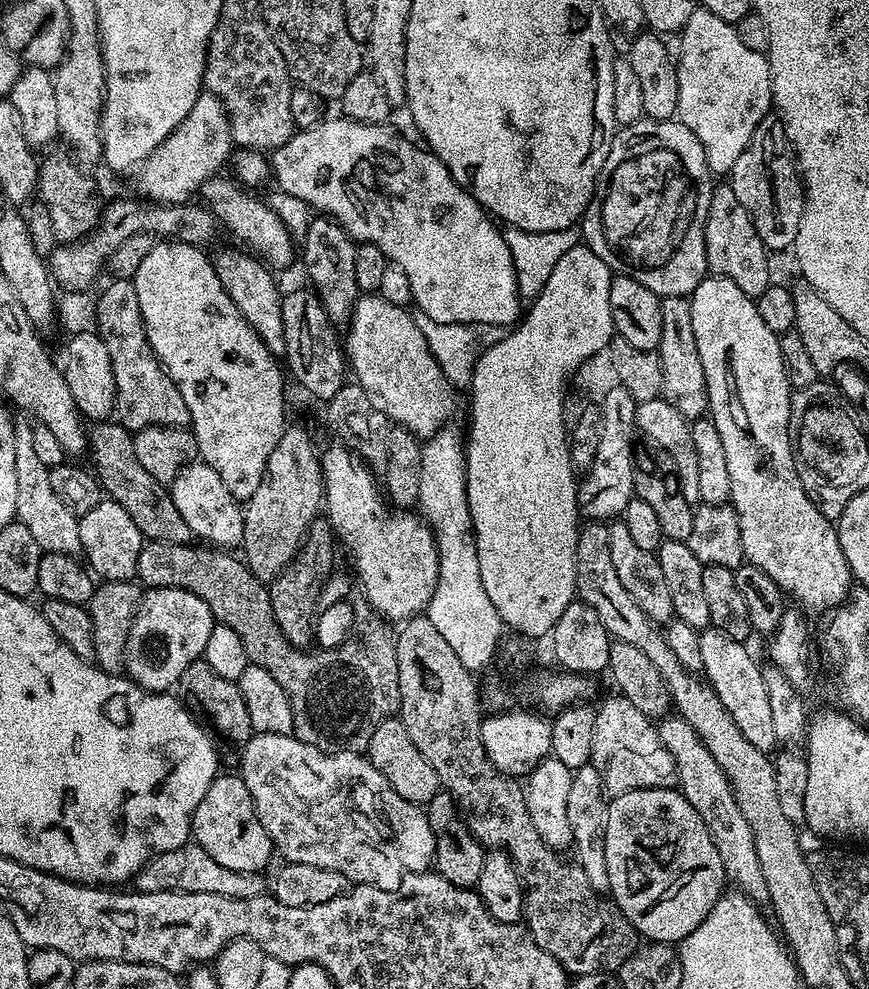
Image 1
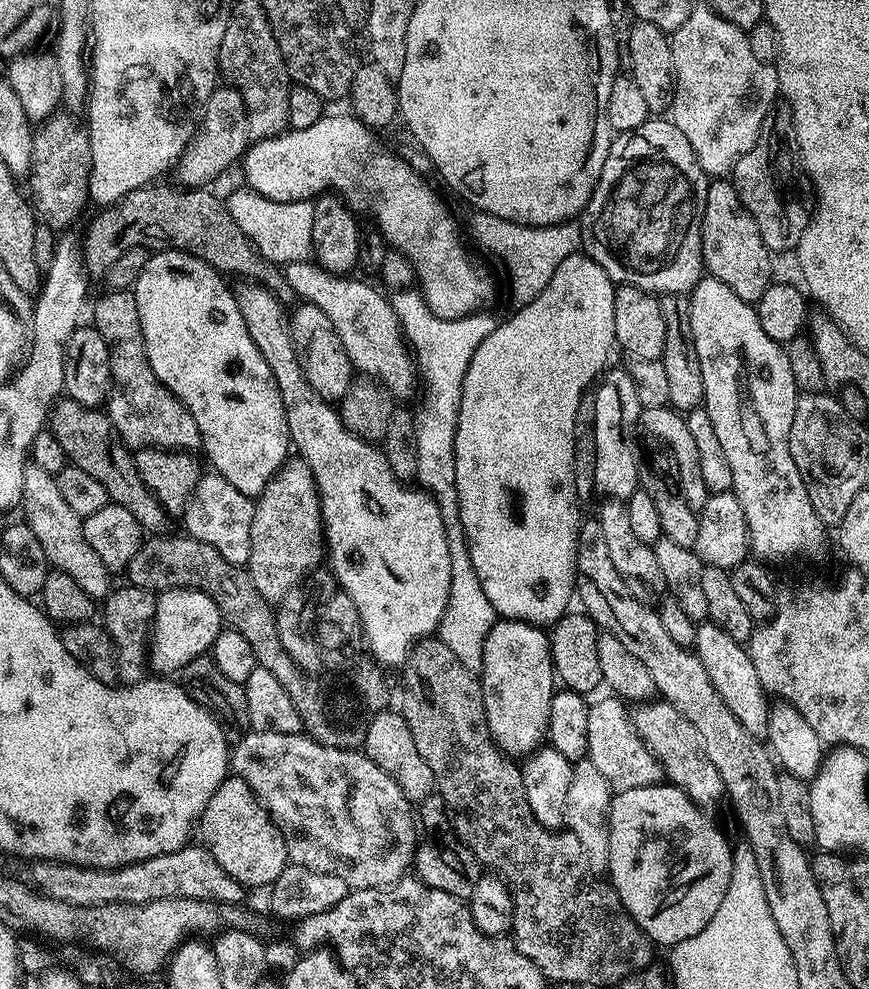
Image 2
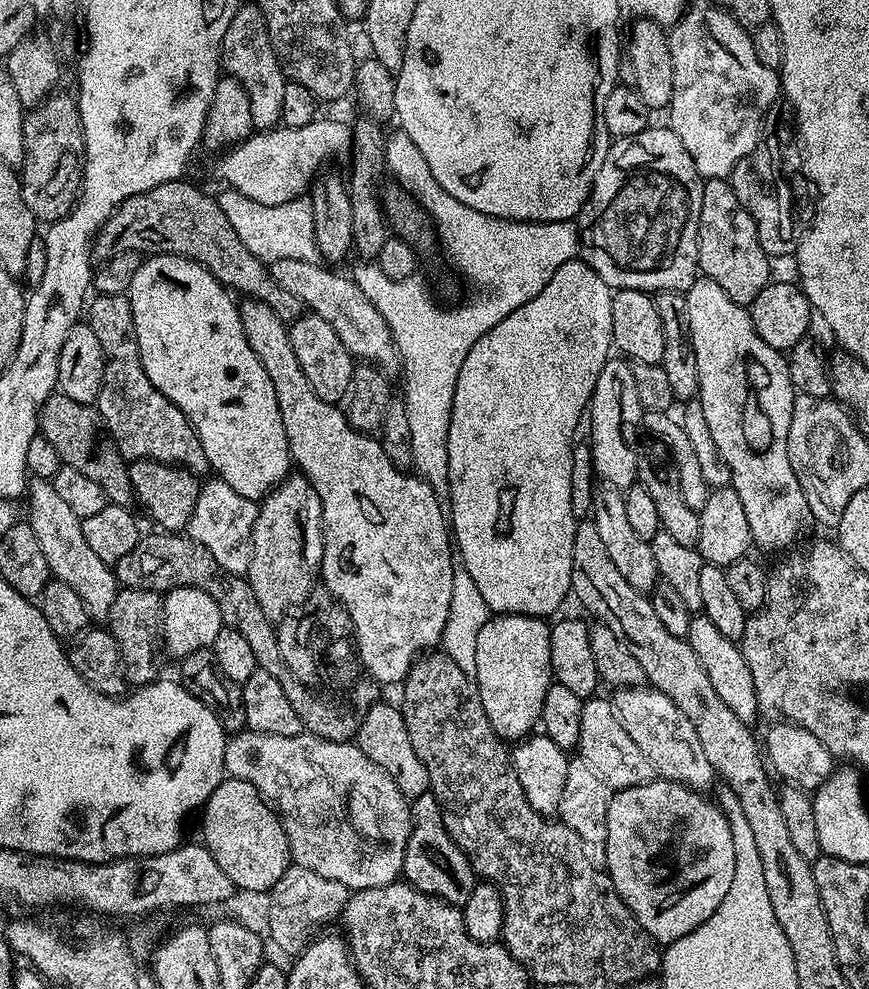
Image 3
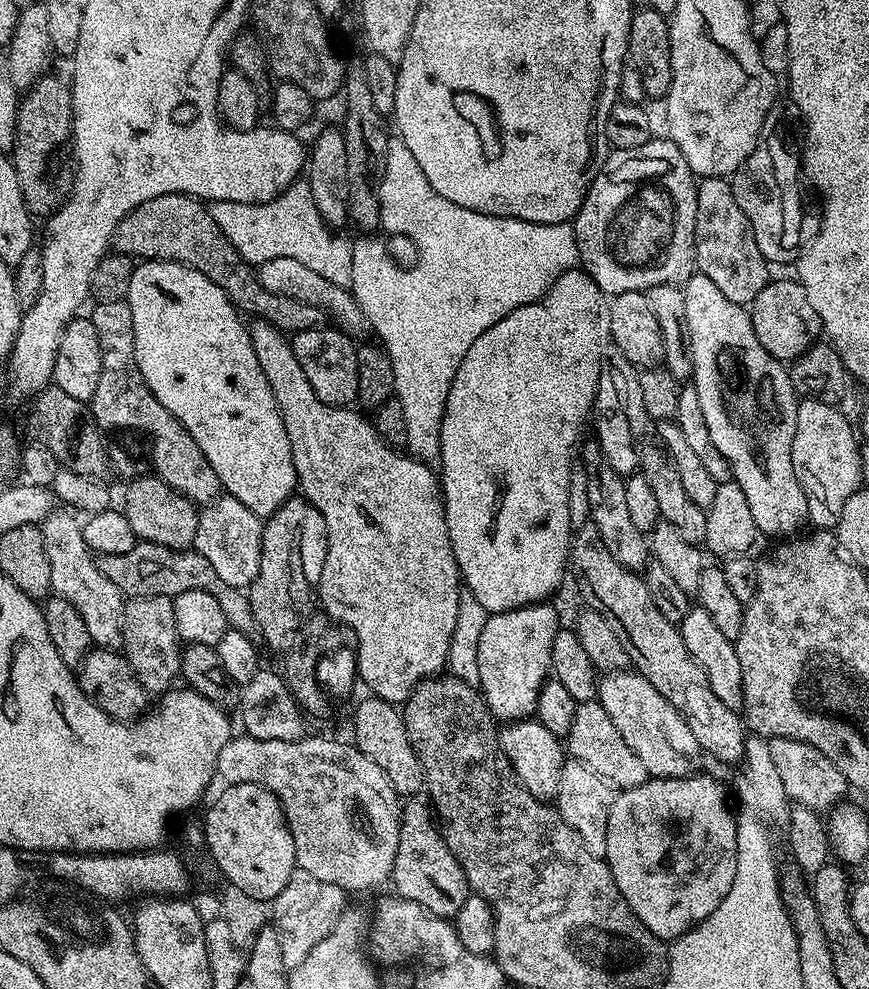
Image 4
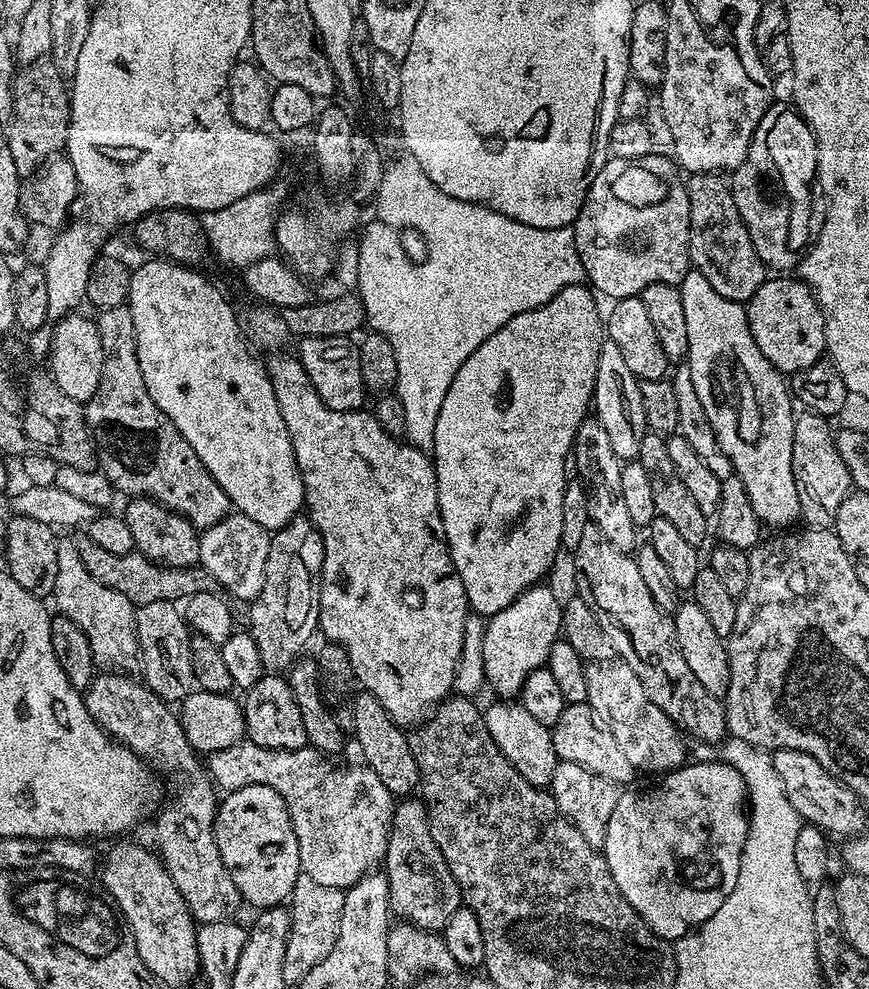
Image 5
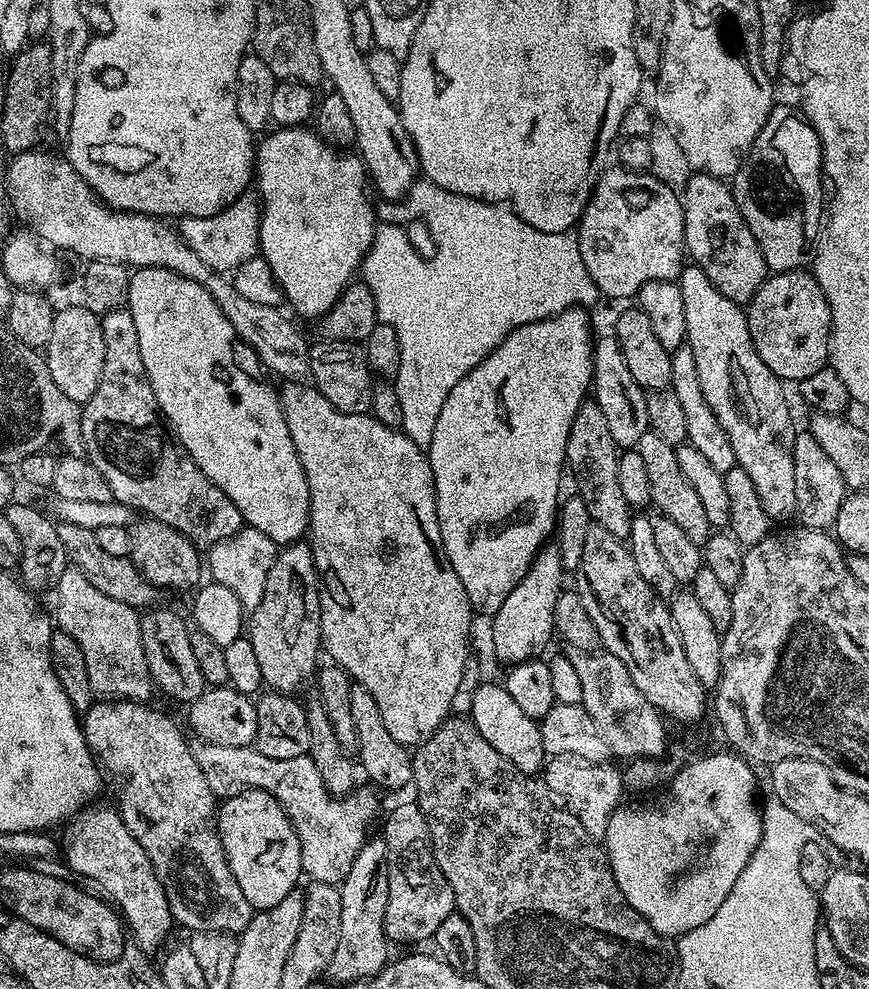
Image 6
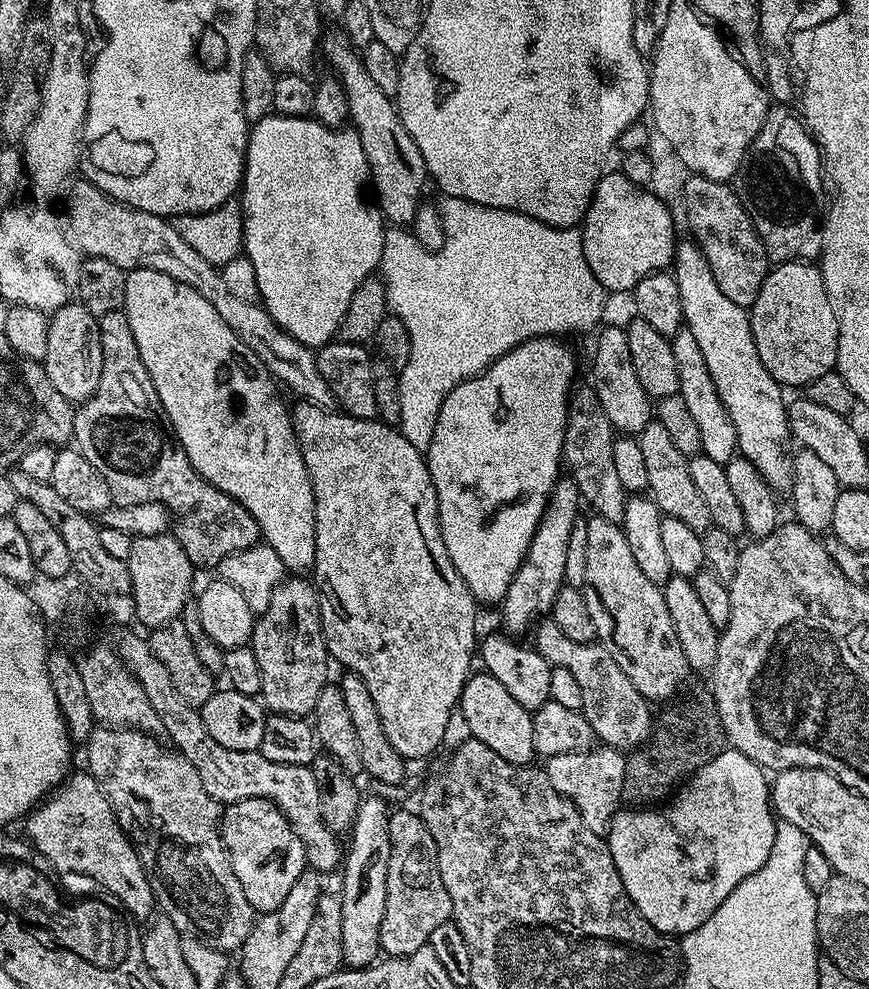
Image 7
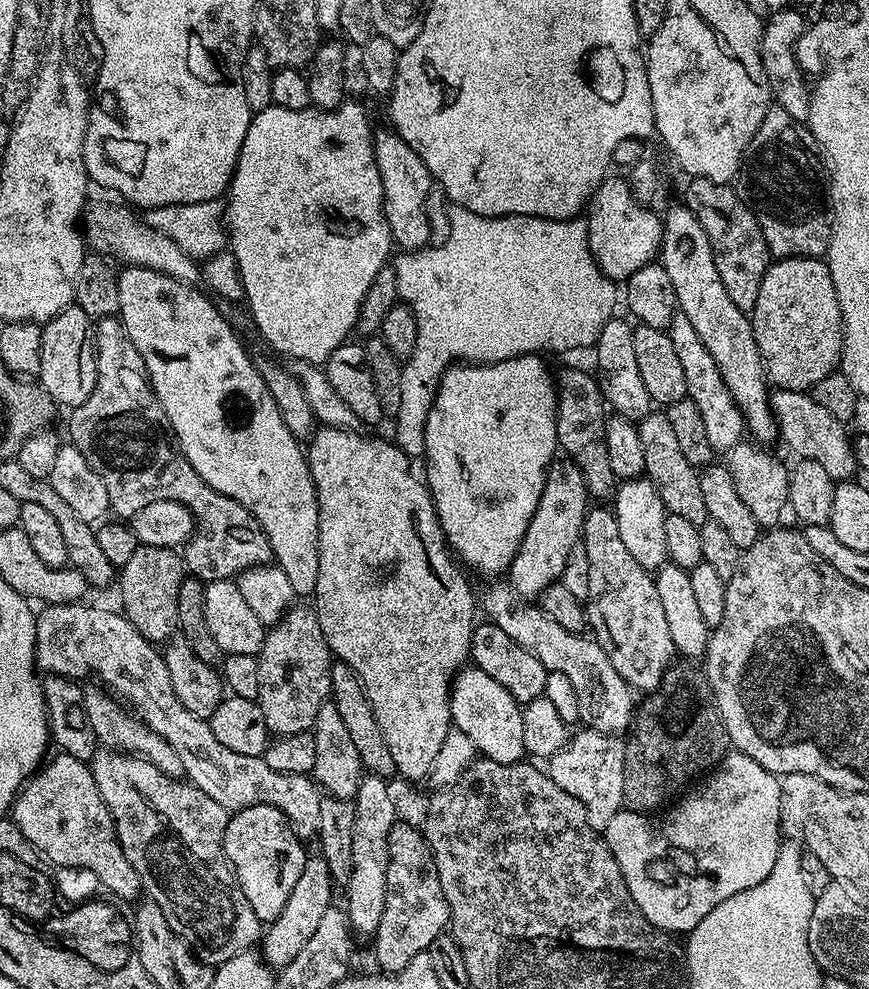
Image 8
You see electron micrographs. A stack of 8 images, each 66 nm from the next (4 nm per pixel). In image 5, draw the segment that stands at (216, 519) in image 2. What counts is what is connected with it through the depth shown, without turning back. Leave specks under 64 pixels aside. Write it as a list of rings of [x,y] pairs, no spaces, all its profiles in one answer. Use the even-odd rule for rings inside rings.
[[[233,511],[222,522],[200,532],[200,563],[229,597],[251,602],[262,594],[262,582],[266,582],[266,558],[270,558],[272,538],[269,529],[258,526],[254,518],[246,518]]]

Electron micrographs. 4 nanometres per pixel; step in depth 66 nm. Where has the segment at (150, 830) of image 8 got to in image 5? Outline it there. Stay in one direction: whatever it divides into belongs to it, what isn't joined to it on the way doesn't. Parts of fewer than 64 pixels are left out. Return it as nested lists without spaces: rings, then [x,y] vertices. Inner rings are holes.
[[[111,670],[101,671],[92,677],[92,685],[83,693],[84,705],[94,722],[103,728],[117,744],[124,744],[132,752],[137,752],[143,760],[157,773],[169,772],[181,780],[180,789],[172,796],[172,801],[156,816],[156,844],[160,861],[170,874],[174,886],[178,886],[178,894],[186,898],[186,906],[192,911],[192,917],[200,924],[209,924],[219,920],[235,917],[236,911],[242,908],[240,891],[234,886],[234,878],[226,870],[222,862],[222,854],[218,854],[218,842],[214,834],[216,825],[216,810],[218,807],[218,792],[214,787],[207,771],[202,767],[201,757],[195,748],[190,746],[184,728],[180,724],[180,717],[172,712],[167,703],[158,694],[149,690],[147,684],[141,682],[135,675],[121,674]]]

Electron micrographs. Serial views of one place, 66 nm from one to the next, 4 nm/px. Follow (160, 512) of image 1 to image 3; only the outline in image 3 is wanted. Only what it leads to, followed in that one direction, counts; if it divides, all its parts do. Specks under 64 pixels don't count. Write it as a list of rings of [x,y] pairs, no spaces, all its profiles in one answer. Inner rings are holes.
[[[54,394],[45,402],[40,411],[39,435],[53,443],[54,450],[58,450],[61,461],[67,467],[86,474],[108,495],[109,501],[114,504],[131,505],[134,500],[132,482],[128,473],[129,461],[118,450],[100,419],[99,411],[91,404],[74,402],[74,398],[63,394]]]

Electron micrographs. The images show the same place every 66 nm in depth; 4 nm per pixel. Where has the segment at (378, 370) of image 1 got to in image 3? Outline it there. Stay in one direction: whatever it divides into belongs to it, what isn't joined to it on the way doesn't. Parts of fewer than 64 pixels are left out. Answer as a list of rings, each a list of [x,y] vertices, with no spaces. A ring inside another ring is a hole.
[[[282,258],[270,264],[272,276],[279,286],[290,290],[295,298],[301,300],[303,307],[318,318],[326,318],[334,326],[334,334],[342,338],[342,346],[360,362],[367,362],[385,373],[392,374],[400,368],[400,358],[392,331],[388,328],[386,318],[378,314],[374,302],[362,294],[360,287],[347,275],[339,276],[331,272],[323,263],[298,262],[298,258]]]

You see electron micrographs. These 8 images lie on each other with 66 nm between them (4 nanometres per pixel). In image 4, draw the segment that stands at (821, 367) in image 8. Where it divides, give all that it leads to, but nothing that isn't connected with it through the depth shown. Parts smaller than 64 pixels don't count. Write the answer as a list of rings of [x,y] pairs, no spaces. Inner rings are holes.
[[[773,279],[754,298],[750,305],[752,325],[758,342],[766,351],[781,362],[791,362],[805,352],[811,344],[817,343],[822,336],[822,325],[814,306],[810,306],[810,298],[806,298],[806,290],[799,280]]]

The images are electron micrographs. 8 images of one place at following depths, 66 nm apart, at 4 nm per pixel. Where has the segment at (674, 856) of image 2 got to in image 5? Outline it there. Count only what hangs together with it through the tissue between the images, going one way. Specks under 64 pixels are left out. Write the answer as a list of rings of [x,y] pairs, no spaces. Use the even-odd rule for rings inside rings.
[[[700,760],[685,763],[683,768],[675,768],[673,772],[667,773],[663,777],[661,784],[656,784],[653,788],[648,788],[645,792],[627,792],[621,791],[618,798],[618,806],[614,806],[614,814],[610,814],[610,826],[606,826],[606,838],[602,854],[610,866],[610,874],[614,874],[614,882],[618,882],[618,890],[638,910],[640,917],[658,934],[663,940],[675,942],[682,939],[693,928],[698,928],[704,924],[726,902],[730,890],[734,890],[734,882],[738,882],[738,866],[742,862],[742,850],[746,846],[748,837],[748,812],[746,811],[746,801],[748,799],[748,787],[744,785],[742,774],[733,764],[721,764],[718,760]]]

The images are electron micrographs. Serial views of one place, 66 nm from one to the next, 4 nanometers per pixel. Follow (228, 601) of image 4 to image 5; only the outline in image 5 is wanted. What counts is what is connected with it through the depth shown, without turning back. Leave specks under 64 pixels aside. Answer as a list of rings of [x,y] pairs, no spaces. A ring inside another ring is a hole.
[[[87,534],[81,535],[81,540],[77,539],[75,545],[86,570],[90,570],[90,574],[94,574],[94,578],[98,578],[102,586],[118,590],[118,594],[126,594],[126,598],[130,598],[130,602],[137,606],[163,600],[184,602],[199,592],[221,591],[220,583],[205,568],[199,566],[165,568],[163,564],[155,564],[153,560],[135,550],[130,554],[109,554],[107,550],[102,550],[102,546],[97,546]]]

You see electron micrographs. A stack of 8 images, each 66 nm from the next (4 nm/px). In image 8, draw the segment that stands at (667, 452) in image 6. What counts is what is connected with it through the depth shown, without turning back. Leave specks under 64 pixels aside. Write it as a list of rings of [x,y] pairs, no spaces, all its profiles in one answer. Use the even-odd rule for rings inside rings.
[[[653,410],[643,416],[638,422],[638,438],[642,438],[642,450],[646,453],[644,476],[651,480],[658,490],[665,510],[678,514],[678,518],[687,518],[689,522],[703,524],[708,519],[708,511],[706,501],[702,498],[700,473],[697,465],[686,462],[686,457],[682,455],[667,411]]]

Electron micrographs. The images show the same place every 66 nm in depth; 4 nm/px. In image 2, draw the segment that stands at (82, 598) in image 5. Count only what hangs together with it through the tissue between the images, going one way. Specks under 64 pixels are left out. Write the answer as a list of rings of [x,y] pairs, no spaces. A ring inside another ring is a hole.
[[[31,462],[24,465],[22,470],[22,498],[20,499],[22,509],[24,508],[23,523],[34,530],[38,542],[42,542],[42,550],[46,550],[46,558],[53,569],[70,574],[82,590],[91,596],[93,601],[103,601],[110,591],[110,573],[106,566],[102,566],[102,558],[94,554],[90,542],[86,542],[84,533],[84,522],[81,516],[70,510],[70,505],[62,499],[62,493],[58,490],[58,482],[55,475],[42,466]]]

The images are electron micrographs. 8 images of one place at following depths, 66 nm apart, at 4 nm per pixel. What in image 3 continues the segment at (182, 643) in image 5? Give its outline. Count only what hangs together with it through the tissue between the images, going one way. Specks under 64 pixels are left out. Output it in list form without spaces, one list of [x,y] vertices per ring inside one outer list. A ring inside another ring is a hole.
[[[121,587],[116,593],[106,624],[116,639],[124,663],[125,681],[132,686],[143,686],[157,679],[156,644],[158,648],[158,641],[162,636],[161,593],[151,592],[145,588]]]

